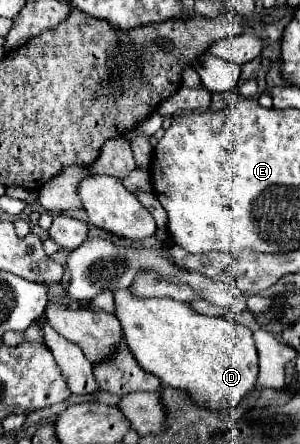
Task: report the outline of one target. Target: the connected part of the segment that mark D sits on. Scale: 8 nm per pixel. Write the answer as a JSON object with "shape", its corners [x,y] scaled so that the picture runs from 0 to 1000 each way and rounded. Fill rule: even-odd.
{"shape":[[[383,653],[383,685],[383,712],[403,725],[423,779],[437,784],[450,811],[470,820],[470,829],[530,847],[550,869],[623,878],[657,910],[683,910],[703,923],[783,921],[803,896],[843,874],[857,851],[857,784],[830,739],[737,712],[703,716],[657,707],[630,694],[630,685],[583,680],[570,671],[450,671],[437,653]]]}

